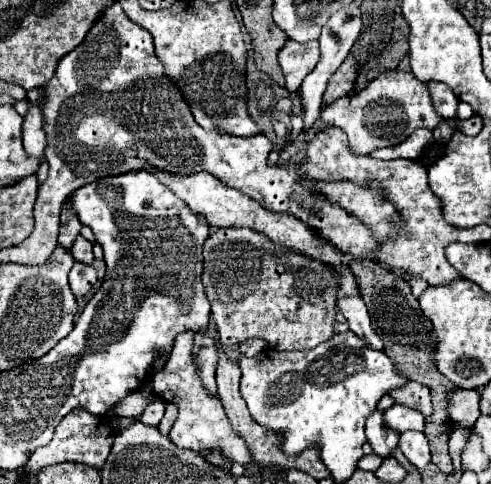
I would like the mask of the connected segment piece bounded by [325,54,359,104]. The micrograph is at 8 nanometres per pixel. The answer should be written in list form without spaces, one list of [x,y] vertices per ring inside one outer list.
[[[349,54],[345,58],[345,62],[339,66],[339,70],[329,78],[329,84],[325,90],[325,104],[329,104],[335,98],[341,98],[353,90],[355,78],[357,78],[357,68],[359,68],[359,60]]]

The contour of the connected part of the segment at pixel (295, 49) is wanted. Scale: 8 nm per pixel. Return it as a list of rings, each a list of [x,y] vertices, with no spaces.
[[[289,40],[279,52],[279,64],[285,74],[285,88],[289,92],[297,92],[301,80],[317,66],[319,60],[319,40],[309,40],[305,44]]]

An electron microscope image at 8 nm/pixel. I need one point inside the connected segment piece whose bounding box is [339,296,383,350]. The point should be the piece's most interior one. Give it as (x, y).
(353, 308)

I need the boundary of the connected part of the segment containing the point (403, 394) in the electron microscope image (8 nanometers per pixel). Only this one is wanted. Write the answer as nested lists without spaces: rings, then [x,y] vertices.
[[[407,382],[405,386],[399,386],[399,388],[391,390],[389,396],[397,404],[403,404],[403,406],[409,406],[409,408],[419,410],[423,416],[429,416],[433,412],[429,388],[423,386],[423,384],[419,384],[419,382]]]

